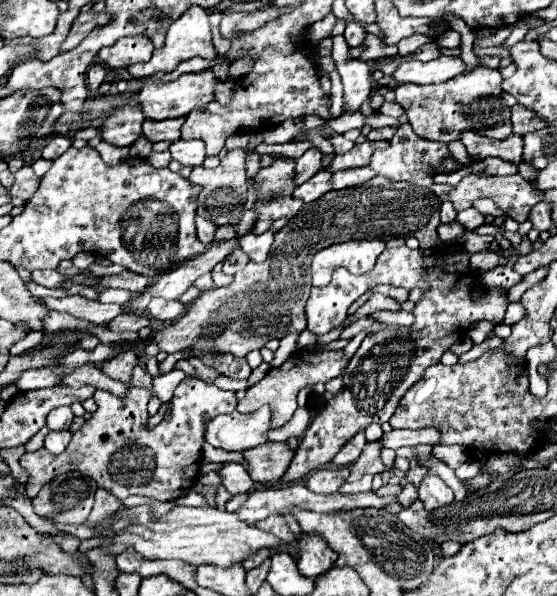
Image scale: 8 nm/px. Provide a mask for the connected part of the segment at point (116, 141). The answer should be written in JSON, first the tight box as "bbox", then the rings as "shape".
{"bbox":[100,102,144,146],"shape":[[[128,102],[128,106],[120,106],[112,118],[104,120],[100,126],[100,138],[112,146],[132,146],[142,136],[144,114],[136,102]]]}

